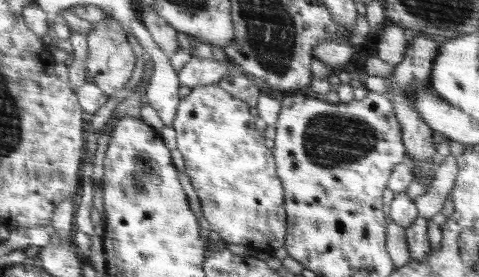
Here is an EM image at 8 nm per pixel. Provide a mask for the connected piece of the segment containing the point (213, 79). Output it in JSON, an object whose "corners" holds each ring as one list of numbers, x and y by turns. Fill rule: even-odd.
{"corners":[[190,57,184,68,177,72,177,77,182,86,192,89,218,83,222,77,234,75,232,69,236,69,232,63,224,65,216,60,200,60,197,57]]}

